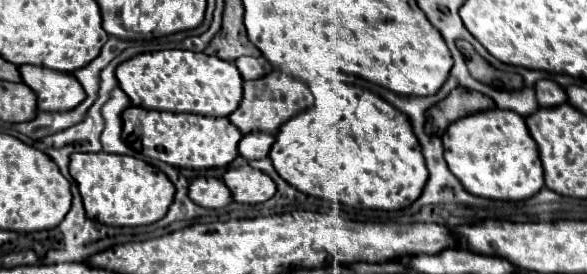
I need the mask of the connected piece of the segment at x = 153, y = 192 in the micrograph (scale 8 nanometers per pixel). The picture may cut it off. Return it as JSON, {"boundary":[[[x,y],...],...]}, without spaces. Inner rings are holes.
{"boundary":[[[75,154],[69,164],[71,178],[79,184],[79,192],[91,220],[107,226],[147,226],[161,220],[175,196],[171,180],[147,164],[145,160],[121,154]]]}

